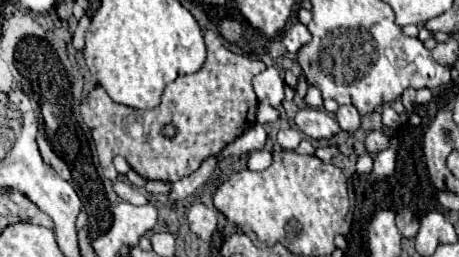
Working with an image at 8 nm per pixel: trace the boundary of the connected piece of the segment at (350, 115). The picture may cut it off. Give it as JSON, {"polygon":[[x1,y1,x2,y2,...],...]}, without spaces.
{"polygon":[[340,105,336,111,336,121,342,131,354,133,360,127,360,113,354,105]]}

